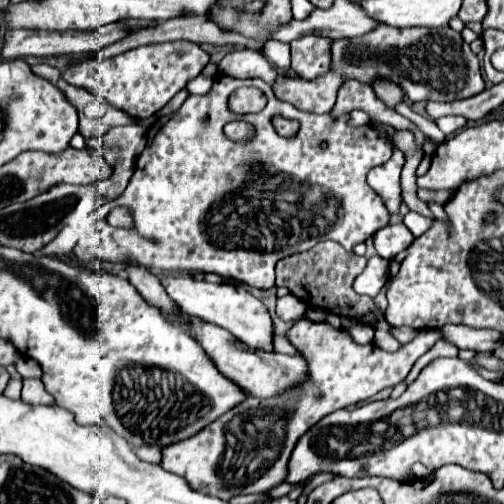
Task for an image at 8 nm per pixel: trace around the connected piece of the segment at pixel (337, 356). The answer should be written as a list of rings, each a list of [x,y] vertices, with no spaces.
[[[299,322],[289,328],[287,340],[307,362],[307,376],[297,386],[273,398],[255,398],[245,392],[245,400],[221,414],[215,422],[199,430],[193,438],[163,448],[161,468],[183,476],[197,492],[231,500],[237,494],[261,494],[285,478],[285,464],[301,434],[331,412],[355,406],[385,388],[403,382],[417,358],[437,340],[445,340],[441,330],[421,330],[415,340],[391,354],[375,344],[359,346],[349,334],[325,322]]]

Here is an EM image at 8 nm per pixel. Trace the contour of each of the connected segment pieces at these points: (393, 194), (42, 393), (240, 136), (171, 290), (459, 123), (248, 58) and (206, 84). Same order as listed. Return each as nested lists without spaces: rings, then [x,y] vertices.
[[[395,148],[389,162],[385,162],[383,166],[373,168],[373,170],[367,174],[369,186],[383,198],[383,202],[385,202],[385,206],[389,208],[391,214],[399,214],[399,208],[401,208],[401,204],[403,204],[401,184],[399,184],[399,176],[401,176],[403,164],[405,164],[403,152]]]
[[[27,378],[23,380],[23,392],[21,392],[21,398],[29,404],[55,404],[53,396],[47,394],[43,382],[39,378]]]
[[[237,120],[237,122],[229,122],[229,124],[223,128],[223,132],[225,132],[227,138],[231,138],[231,140],[245,140],[245,138],[249,138],[249,134],[253,134],[253,128],[251,128],[247,122]]]
[[[167,276],[161,280],[167,296],[187,314],[193,314],[197,318],[205,318],[205,322],[213,322],[227,332],[231,332],[237,340],[245,342],[247,346],[257,346],[259,350],[273,350],[273,324],[269,318],[267,308],[261,300],[257,300],[253,294],[249,294],[243,286],[233,284],[209,284],[199,282],[193,276]]]
[[[447,116],[447,118],[439,118],[435,124],[441,128],[443,134],[449,136],[449,134],[453,134],[455,130],[459,130],[459,128],[465,126],[465,118],[461,118],[461,116]]]
[[[247,48],[227,54],[219,64],[219,72],[233,78],[261,78],[267,84],[277,78],[277,72],[271,68],[269,60],[261,52]]]
[[[199,74],[197,78],[193,78],[193,80],[189,80],[187,82],[187,86],[185,86],[185,90],[193,96],[193,94],[209,94],[209,90],[211,90],[211,84],[213,84],[213,78],[209,78],[209,76],[205,76],[205,74]]]

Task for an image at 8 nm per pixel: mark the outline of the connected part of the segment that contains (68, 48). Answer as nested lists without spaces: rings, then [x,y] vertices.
[[[111,24],[103,26],[101,30],[93,32],[79,32],[79,30],[67,30],[67,32],[45,32],[45,30],[15,30],[9,34],[1,56],[3,58],[19,58],[19,56],[61,56],[61,54],[71,54],[71,56],[83,56],[83,54],[93,54],[101,52],[105,46],[123,40],[127,34],[135,32],[133,28],[127,28],[123,24]]]

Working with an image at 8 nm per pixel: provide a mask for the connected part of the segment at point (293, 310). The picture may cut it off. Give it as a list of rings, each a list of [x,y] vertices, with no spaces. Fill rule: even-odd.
[[[290,293],[277,299],[276,315],[286,322],[295,320],[304,314],[306,309],[307,304]]]

